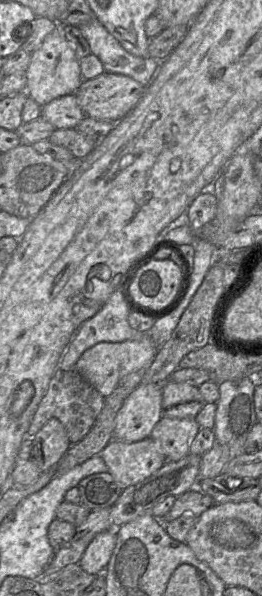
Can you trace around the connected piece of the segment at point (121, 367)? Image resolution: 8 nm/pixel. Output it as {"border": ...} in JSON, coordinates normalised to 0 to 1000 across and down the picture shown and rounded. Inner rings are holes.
{"border":[[[561,560],[469,574],[382,574],[344,582],[302,599],[286,621],[321,633],[393,666],[416,664],[454,639],[527,621],[557,621],[599,592],[599,584]]]}

